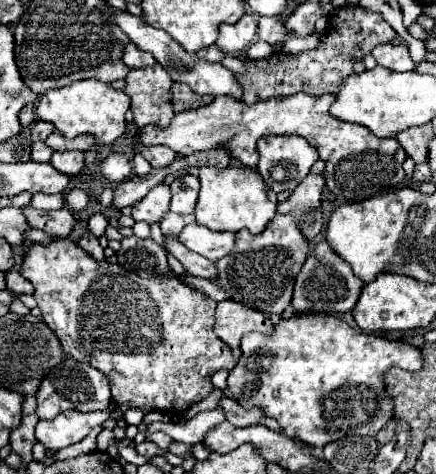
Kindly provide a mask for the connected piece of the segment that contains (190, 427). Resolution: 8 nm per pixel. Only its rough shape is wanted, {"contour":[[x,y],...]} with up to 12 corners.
{"contour":[[222,409],[202,411],[186,423],[150,423],[134,438],[164,431],[174,441],[200,443],[210,429],[226,421]]}

